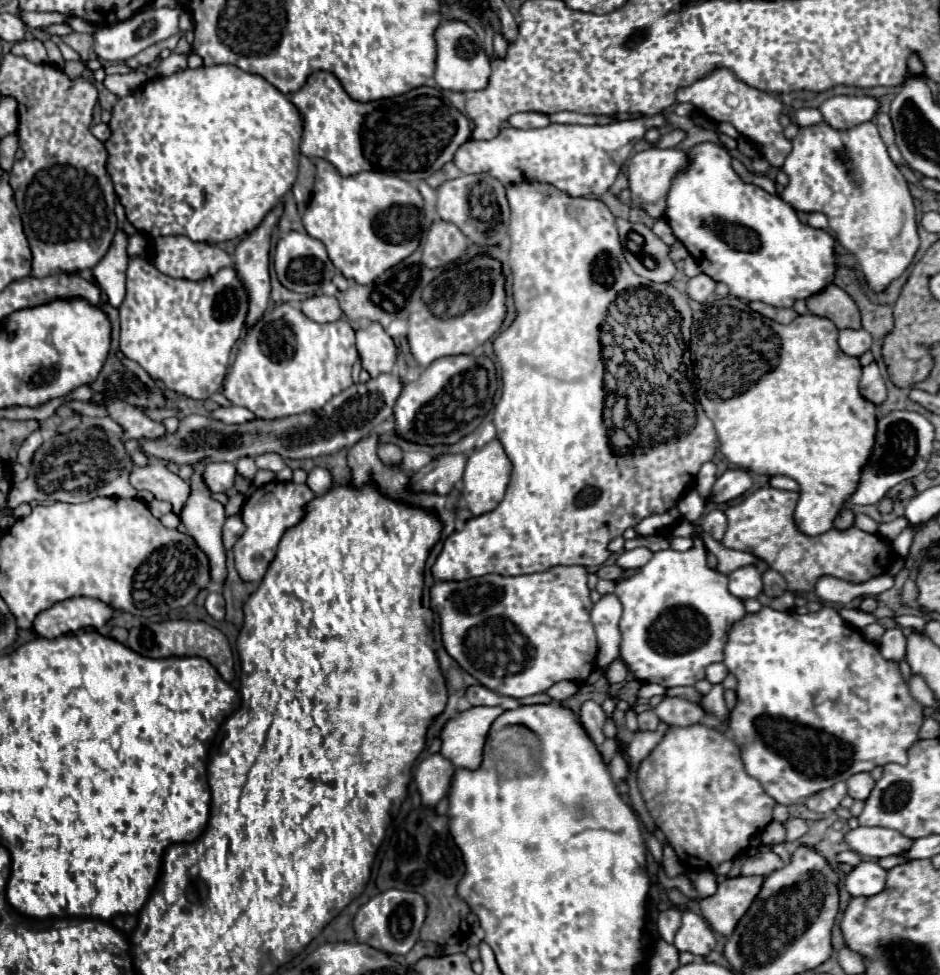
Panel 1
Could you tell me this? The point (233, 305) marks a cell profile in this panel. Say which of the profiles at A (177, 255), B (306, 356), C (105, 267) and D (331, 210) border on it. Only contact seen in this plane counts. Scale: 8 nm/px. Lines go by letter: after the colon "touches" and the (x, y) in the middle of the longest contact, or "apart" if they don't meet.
A: touches (183, 277)
B: touches (237, 341)
C: touches (125, 283)
D: apart

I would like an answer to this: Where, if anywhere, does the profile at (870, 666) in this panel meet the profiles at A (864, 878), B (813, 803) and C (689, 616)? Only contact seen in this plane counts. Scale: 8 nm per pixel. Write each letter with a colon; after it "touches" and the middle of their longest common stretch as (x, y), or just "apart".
A: apart
B: touches (823, 789)
C: touches (727, 636)

